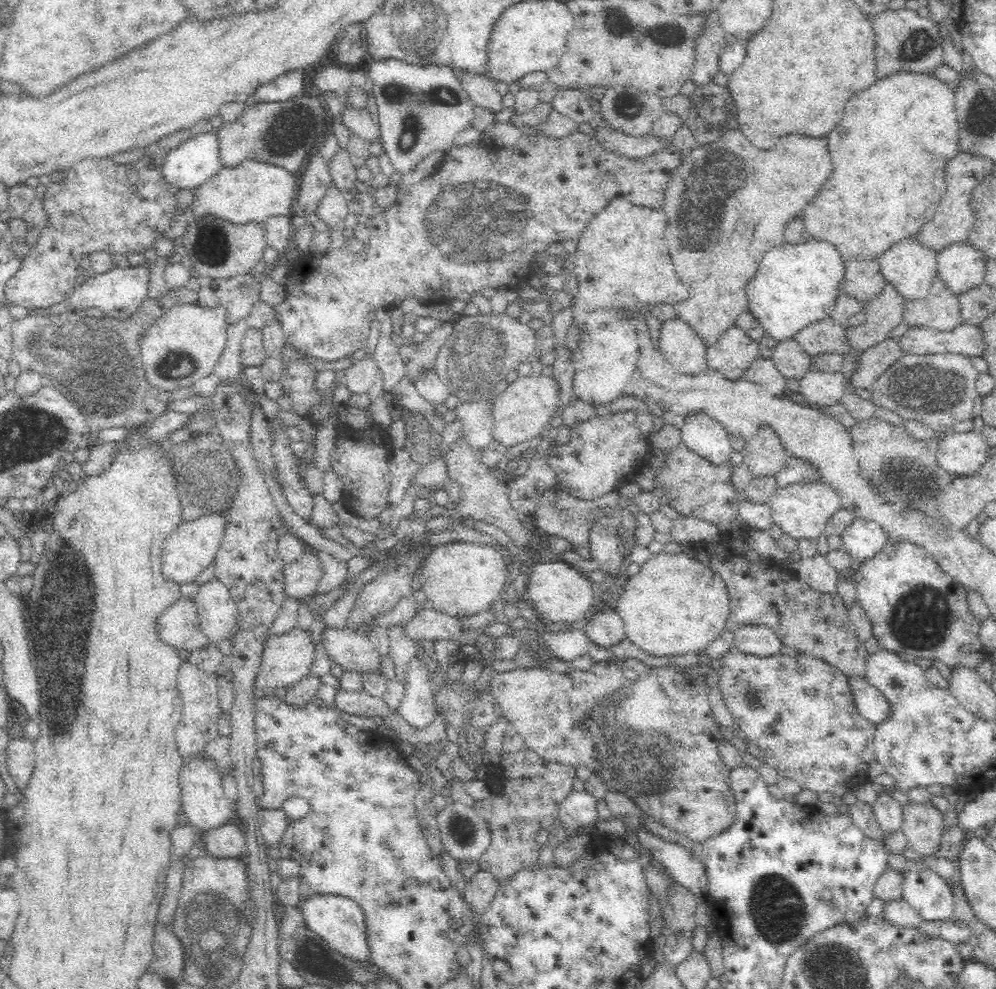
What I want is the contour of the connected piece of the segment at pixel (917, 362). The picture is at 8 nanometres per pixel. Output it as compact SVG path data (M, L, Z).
M906 351L876 377L866 394L874 404L896 412L904 420L922 421L941 435L950 424L956 425L966 418L973 419L976 416L972 410L974 410L975 399L980 395L976 388L978 375L972 357L968 355L951 352L922 354Z

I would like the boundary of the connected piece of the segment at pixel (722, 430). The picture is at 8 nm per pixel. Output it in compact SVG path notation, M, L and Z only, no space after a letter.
M690 409L684 416L681 440L696 453L713 462L730 458L731 446L724 423L706 413L704 409Z

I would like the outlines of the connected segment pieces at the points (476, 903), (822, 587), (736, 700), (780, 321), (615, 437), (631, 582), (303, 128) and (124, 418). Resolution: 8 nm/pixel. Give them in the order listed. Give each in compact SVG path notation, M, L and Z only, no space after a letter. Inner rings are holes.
M478 871L467 878L465 901L472 912L481 913L494 898L499 880L491 872Z
M820 552L812 557L793 560L787 569L800 582L804 581L812 588L824 592L836 591L840 581L838 571L828 562L828 554L820 554Z
M733 644L722 657L719 658L720 668L718 668L718 690L722 696L722 700L726 705L728 714L733 718L733 724L738 726L744 732L749 742L756 744L760 747L761 754L763 755L764 761L770 766L774 766L780 775L796 780L801 788L808 788L812 792L831 792L837 798L844 794L848 790L855 790L866 782L871 781L867 775L868 764L875 760L875 748L874 738L876 734L876 728L878 725L875 722L868 720L858 710L855 701L854 687L850 675L844 673L843 670L832 665L823 658L817 657L816 655L809 655L806 653L789 653L789 654L775 654L767 657L759 657L742 652L736 648Z
M816 238L800 244L783 242L762 258L760 272L748 286L748 307L760 319L765 334L777 341L792 338L811 322L830 316L842 294L840 284L846 271L842 255L830 242Z
M632 411L594 416L588 421L576 423L570 430L567 444L557 444L551 450L550 463L558 476L558 483L566 485L570 495L580 499L596 498L612 492L620 480L635 472L637 466L652 451L648 436L642 434L637 416Z
M665 550L652 553L652 556L640 566L637 574L629 577L626 586L618 595L617 614L626 625L626 638L638 648L650 655L676 656L698 653L705 650L726 629L731 614L728 587L724 577L712 569L708 562L686 552L673 553Z
M300 89L294 96L270 102L252 102L236 122L225 124L220 134L220 157L224 166L234 166L245 158L260 159L284 166L301 174L312 154L327 136L335 122L322 94Z
M168 290L160 299L150 299L142 302L142 306L130 318L120 321L103 317L88 318L76 315L73 310L62 314L55 313L28 313L22 318L12 317L11 320L11 356L21 371L36 369L44 378L51 379L60 394L64 395L83 414L85 422L92 432L104 428L128 427L138 421L152 422L168 409L168 391L152 387L145 375L140 340L144 333L180 300L190 304L199 302L194 293L185 290L173 293Z

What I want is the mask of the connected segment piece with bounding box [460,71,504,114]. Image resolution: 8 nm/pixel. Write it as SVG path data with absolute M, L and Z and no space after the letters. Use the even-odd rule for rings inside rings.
M460 72L460 81L464 83L464 89L476 104L498 113L504 108L504 98L494 87L492 78L482 75L474 75L469 72Z

